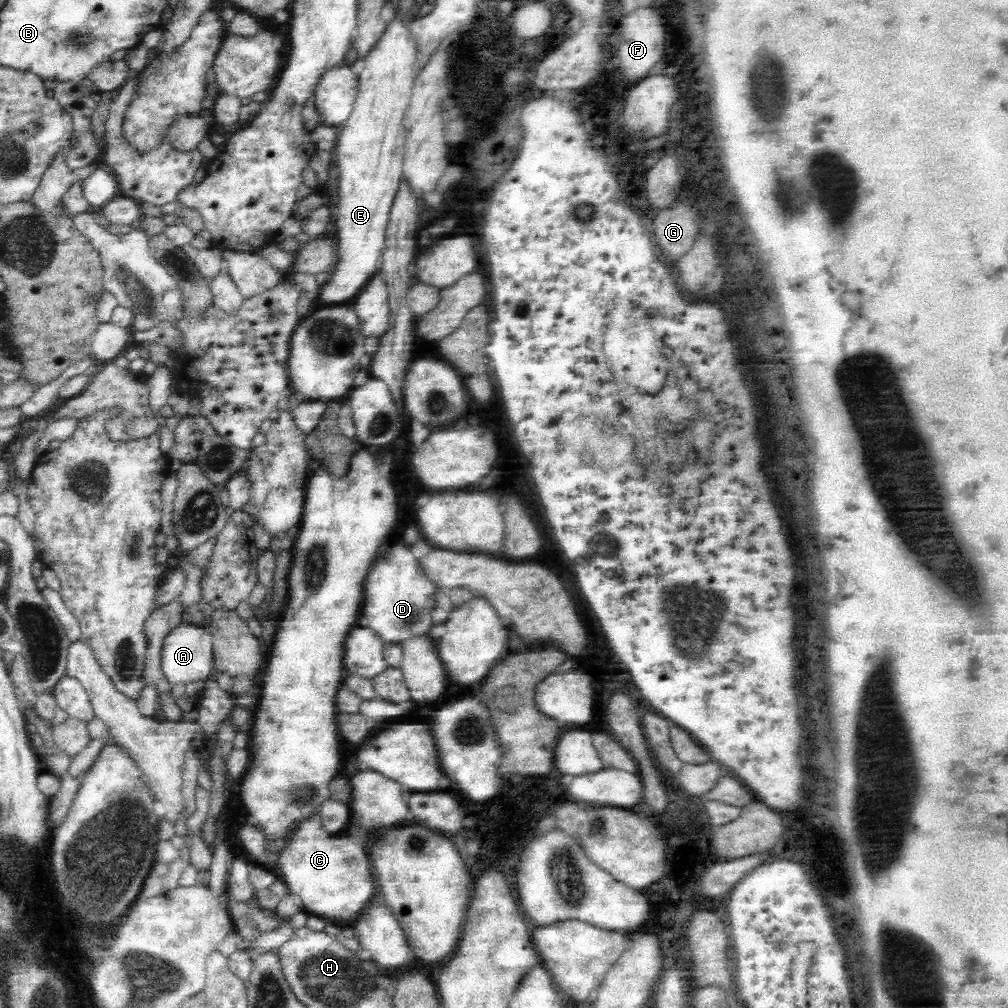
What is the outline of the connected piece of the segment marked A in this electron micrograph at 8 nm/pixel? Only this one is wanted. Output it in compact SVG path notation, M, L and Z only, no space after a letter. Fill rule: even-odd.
M181 622L164 638L161 657L161 670L171 685L187 685L199 680L206 681L214 672L212 635L206 627Z

